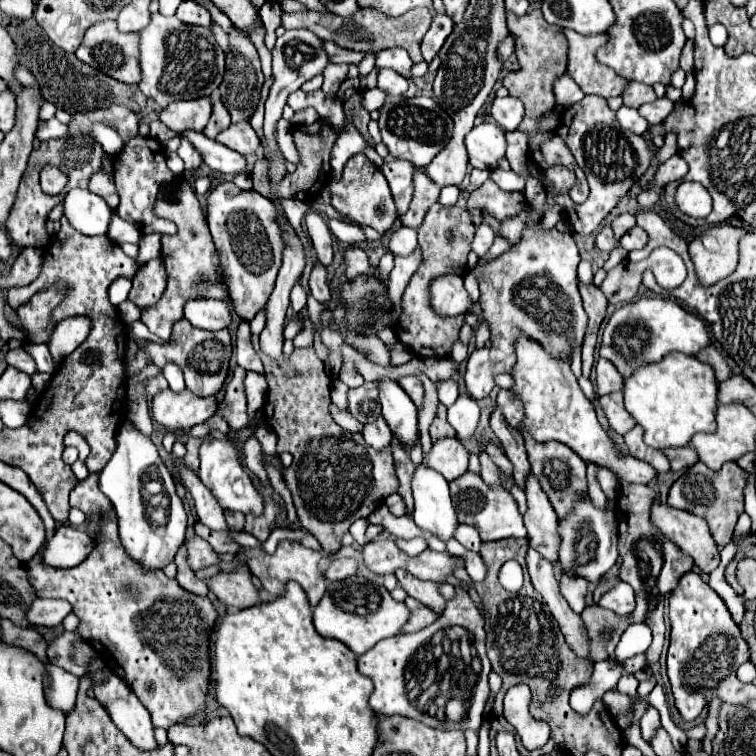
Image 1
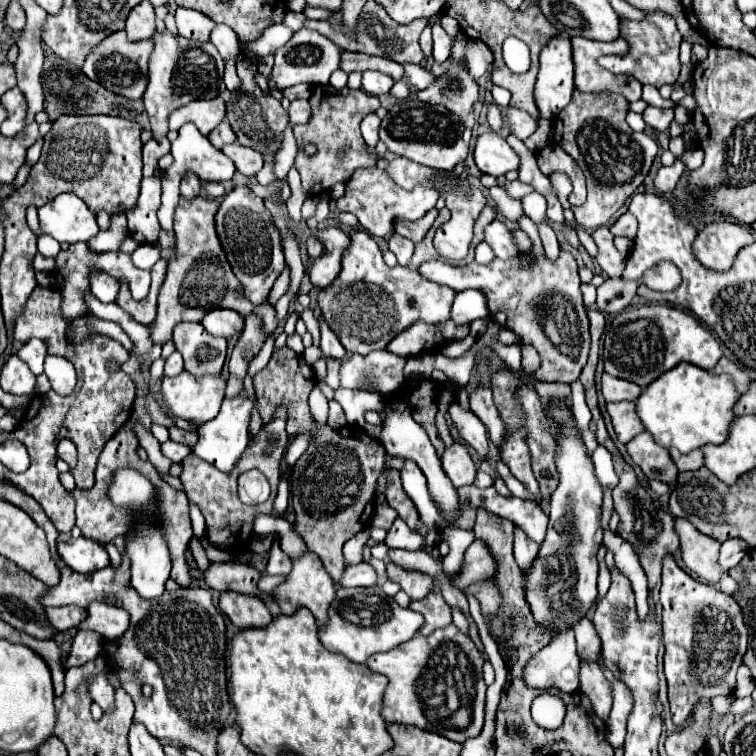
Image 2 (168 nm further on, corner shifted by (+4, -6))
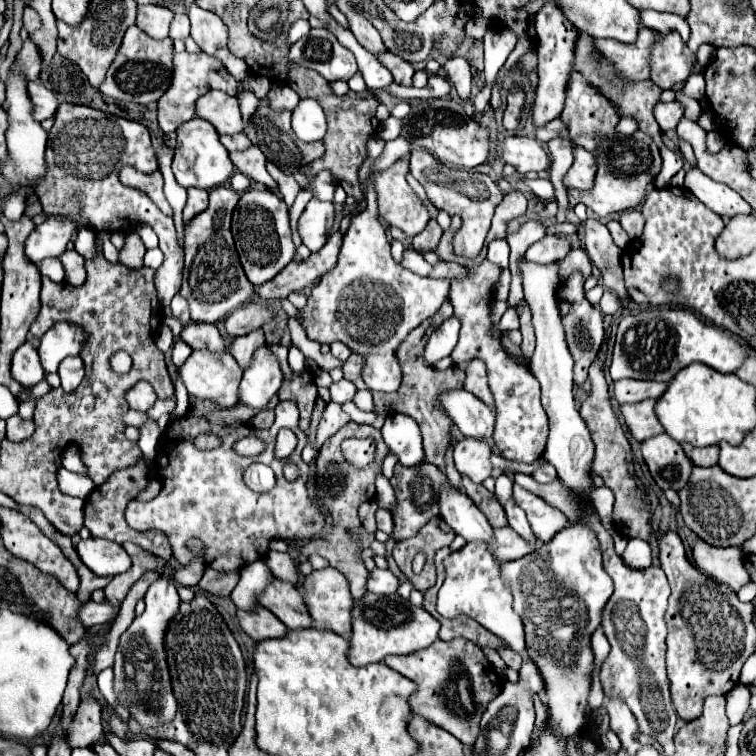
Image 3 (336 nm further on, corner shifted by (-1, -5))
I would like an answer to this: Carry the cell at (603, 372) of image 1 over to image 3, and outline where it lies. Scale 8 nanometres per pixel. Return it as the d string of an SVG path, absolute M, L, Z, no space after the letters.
M619 380L615 382L613 394L619 404L643 402L649 398L659 398L665 392L667 384L663 382L643 382L643 380Z

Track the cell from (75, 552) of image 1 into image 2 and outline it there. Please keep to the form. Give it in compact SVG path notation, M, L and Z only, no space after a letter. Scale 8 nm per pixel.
M86 537L60 541L58 553L66 561L66 565L78 573L92 573L110 565L106 549L100 543Z

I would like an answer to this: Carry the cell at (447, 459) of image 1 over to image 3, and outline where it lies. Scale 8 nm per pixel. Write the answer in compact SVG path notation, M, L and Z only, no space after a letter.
M465 438L455 442L455 466L459 474L471 478L473 482L483 482L491 476L491 462L489 462L491 448L483 440Z

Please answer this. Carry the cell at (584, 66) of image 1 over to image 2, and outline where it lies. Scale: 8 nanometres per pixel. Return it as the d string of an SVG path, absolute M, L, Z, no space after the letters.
M584 37L572 39L574 49L574 83L576 89L584 93L600 93L600 91L614 91L624 95L628 101L638 101L642 95L642 85L628 75L612 75L608 69L598 65L598 57L602 55L626 55L628 41L616 39L612 43L592 41Z

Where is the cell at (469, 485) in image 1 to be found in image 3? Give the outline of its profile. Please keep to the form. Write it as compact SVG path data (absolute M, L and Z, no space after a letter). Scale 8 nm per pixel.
M517 484L513 486L513 500L517 506L521 506L525 510L535 536L543 542L549 542L569 522L561 510L549 506L545 500L541 500L535 494L529 494L527 490L523 490Z

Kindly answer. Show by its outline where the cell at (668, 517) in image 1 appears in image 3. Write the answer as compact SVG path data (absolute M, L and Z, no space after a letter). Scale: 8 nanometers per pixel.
M695 540L693 560L703 574L715 582L731 586L735 592L751 580L743 566L743 554L739 548L715 548L703 540Z

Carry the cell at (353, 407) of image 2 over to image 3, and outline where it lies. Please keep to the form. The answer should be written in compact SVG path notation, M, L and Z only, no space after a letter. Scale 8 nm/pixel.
M341 380L341 382L333 382L331 388L329 388L329 392L331 392L333 402L345 404L345 402L353 400L353 396L357 394L357 388L355 388L355 384L351 384L349 380Z

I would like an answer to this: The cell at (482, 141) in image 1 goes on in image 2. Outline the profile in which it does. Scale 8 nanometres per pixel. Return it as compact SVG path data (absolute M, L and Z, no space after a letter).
M484 133L476 141L474 161L482 173L500 177L512 169L520 167L520 157L498 133Z

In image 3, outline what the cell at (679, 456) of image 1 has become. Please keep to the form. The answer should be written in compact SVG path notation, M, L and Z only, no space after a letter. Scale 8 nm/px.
M683 444L683 450L687 458L695 466L715 466L719 458L719 446L705 446L705 448L695 448L691 444Z

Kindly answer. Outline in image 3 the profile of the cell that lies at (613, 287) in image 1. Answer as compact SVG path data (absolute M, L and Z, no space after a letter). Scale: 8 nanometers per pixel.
M605 290L603 298L601 298L601 302L599 302L599 310L601 310L603 314L615 314L615 312L623 310L625 304L627 304L627 302L623 302L623 298L619 298L619 294L615 294L613 290Z

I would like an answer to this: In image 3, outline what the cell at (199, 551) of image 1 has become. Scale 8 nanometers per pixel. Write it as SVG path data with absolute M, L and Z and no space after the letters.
M273 578L271 584L267 584L267 590L259 594L259 604L269 608L291 630L309 628L313 624L303 604L301 592L293 584L279 578Z

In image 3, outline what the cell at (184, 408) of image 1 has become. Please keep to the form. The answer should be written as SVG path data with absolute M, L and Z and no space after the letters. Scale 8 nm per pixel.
M195 350L187 362L179 368L179 376L189 392L189 396L199 400L211 400L221 408L231 408L237 404L237 388L243 376L243 370L235 362L235 358L229 352L211 354L207 350Z

